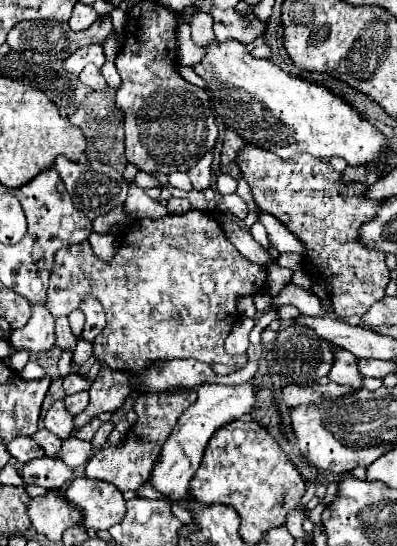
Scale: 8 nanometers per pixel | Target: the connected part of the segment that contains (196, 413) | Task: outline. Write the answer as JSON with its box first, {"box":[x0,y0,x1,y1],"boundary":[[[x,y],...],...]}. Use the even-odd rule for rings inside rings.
{"box":[149,384,255,502],"boundary":[[[205,384],[197,388],[197,402],[193,406],[189,406],[177,420],[175,428],[171,430],[169,438],[165,440],[157,462],[151,470],[151,478],[149,482],[153,484],[153,488],[169,502],[179,502],[183,498],[189,496],[189,482],[195,476],[203,452],[207,448],[209,438],[213,436],[213,432],[221,426],[227,424],[229,420],[239,420],[241,416],[249,414],[255,408],[255,392],[253,392],[253,384],[241,384],[241,386],[219,386],[219,384]]]}

